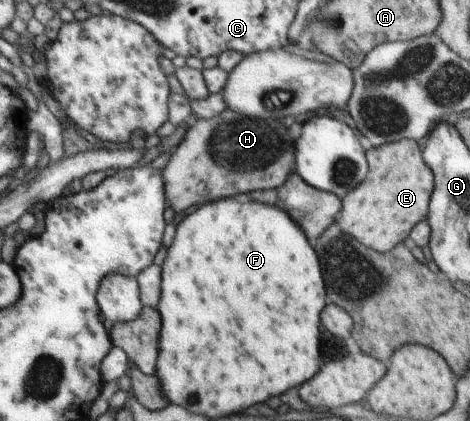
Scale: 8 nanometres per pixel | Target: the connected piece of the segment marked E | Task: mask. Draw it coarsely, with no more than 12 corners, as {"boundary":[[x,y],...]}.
{"boundary":[[421,143],[366,152],[336,224],[384,253],[427,216]]}

